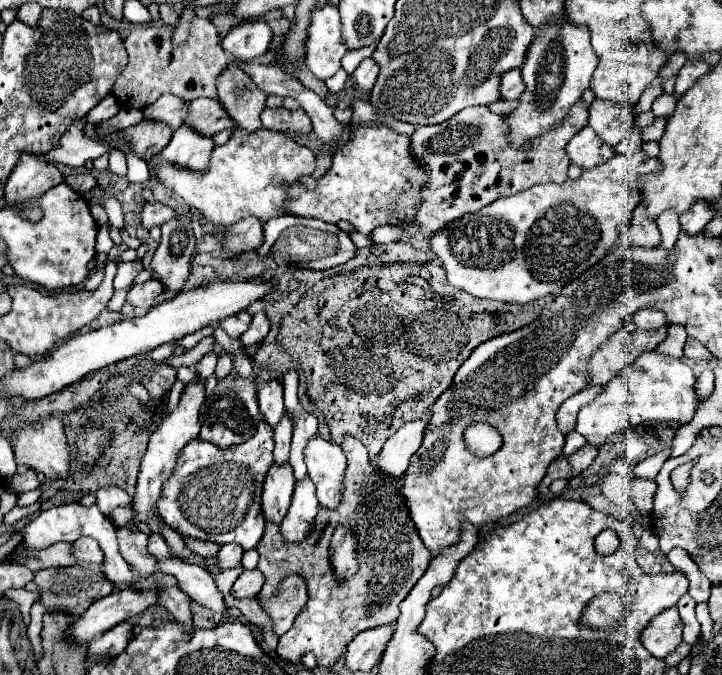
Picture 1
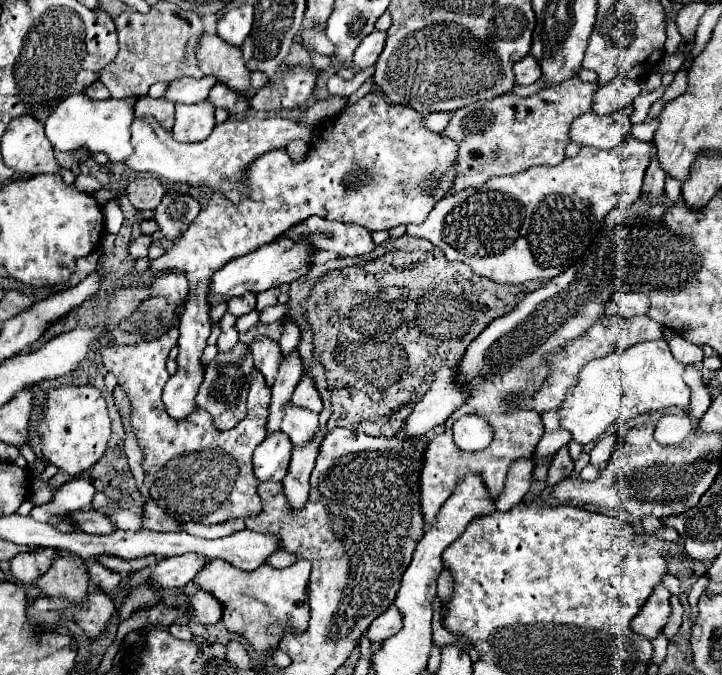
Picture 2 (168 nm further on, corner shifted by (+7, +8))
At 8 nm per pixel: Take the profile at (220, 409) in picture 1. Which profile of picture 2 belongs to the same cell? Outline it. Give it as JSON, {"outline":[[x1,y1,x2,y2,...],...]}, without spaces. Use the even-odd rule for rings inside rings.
{"outline":[[238,342,236,348,228,352,218,352,216,358,206,366,204,382,198,390,196,404,198,408,204,408,212,414,218,430,230,430,246,416,246,396,248,396,248,382,250,382,252,366,254,366,254,360,252,360,250,348,242,342]]}

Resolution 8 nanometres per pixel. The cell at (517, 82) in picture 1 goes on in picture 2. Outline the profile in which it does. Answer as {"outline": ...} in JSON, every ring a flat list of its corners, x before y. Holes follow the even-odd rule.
{"outline":[[528,54,520,62,514,64,514,74,516,74,516,84,534,84,540,78,540,64,536,64,536,58]]}

